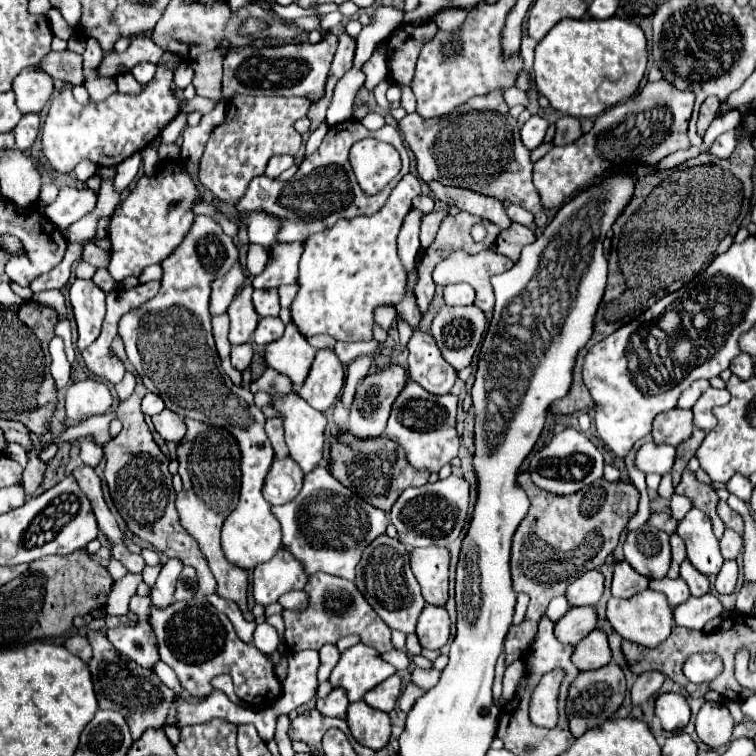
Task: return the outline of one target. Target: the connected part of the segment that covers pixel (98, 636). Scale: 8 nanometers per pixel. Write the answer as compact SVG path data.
M90 631L88 641L94 649L94 657L88 667L92 671L92 681L94 681L100 709L114 709L122 713L130 725L132 739L138 739L148 727L162 727L168 709L172 707L174 693L160 683L154 671L148 671L136 665L134 661L128 661L126 657L120 657L116 649L112 649L112 643L102 633Z

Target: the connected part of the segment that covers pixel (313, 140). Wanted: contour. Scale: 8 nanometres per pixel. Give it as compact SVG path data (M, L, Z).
M320 123L320 127L310 135L310 139L308 139L308 143L306 143L306 153L312 153L314 149L320 147L320 143L322 143L322 139L324 139L324 135L326 135L326 129L328 129L328 125L326 125L326 123Z

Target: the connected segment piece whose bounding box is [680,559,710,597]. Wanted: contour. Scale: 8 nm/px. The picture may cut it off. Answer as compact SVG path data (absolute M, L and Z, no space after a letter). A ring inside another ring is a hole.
M686 559L686 561L682 561L682 565L680 565L680 577L688 583L690 593L692 593L694 597L706 595L706 593L708 593L708 589L710 589L708 577L706 577L704 573L700 573L698 569L694 569L694 567L692 567L692 563L690 563L688 559Z

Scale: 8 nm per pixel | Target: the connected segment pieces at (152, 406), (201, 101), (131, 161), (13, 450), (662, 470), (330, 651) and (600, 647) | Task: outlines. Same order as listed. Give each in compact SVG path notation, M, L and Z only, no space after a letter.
M146 393L144 395L144 399L142 399L142 411L146 413L146 415L156 415L156 413L160 413L164 409L164 401L158 397L158 395L154 395L154 393Z
M174 93L174 95L180 99L180 113L192 112L195 110L201 114L206 114L216 106L216 102L197 95L190 101L182 99L178 93Z
M134 153L132 157L124 159L124 161L116 167L118 173L116 173L116 179L114 179L114 187L116 187L118 191L124 191L124 189L130 185L130 181L132 181L132 179L136 177L136 173L138 173L140 163L142 163L142 153Z
M17 443L8 444L7 454L13 460L17 461L22 467L26 467L28 462L27 451Z
M646 443L640 447L636 455L636 467L642 469L644 473L666 475L674 465L674 457L676 457L676 449L672 445Z
M324 645L324 647L320 649L320 669L318 669L320 683L330 677L332 669L334 669L336 663L338 663L338 657L340 657L340 651L338 651L336 645Z
M594 629L592 633L588 633L578 645L574 645L574 653L572 653L572 663L580 669L580 671L588 671L588 669L600 669L604 665L608 665L612 659L612 651L608 647L608 639L600 629Z

